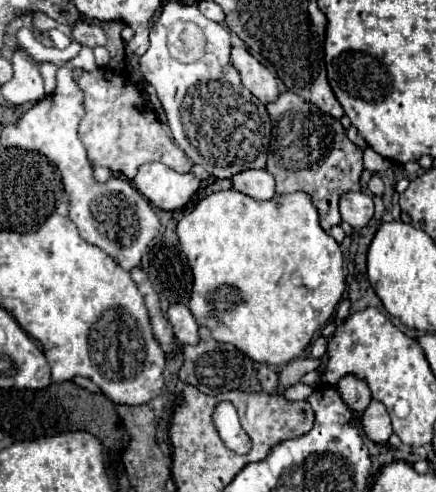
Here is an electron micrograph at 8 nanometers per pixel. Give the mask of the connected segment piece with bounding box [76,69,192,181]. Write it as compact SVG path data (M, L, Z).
M112 69L84 71L78 77L78 87L84 93L84 119L78 125L80 141L86 145L92 165L108 167L114 173L134 179L144 163L164 163L176 173L190 173L192 163L184 151L171 139L169 127L148 107L144 93L128 77Z

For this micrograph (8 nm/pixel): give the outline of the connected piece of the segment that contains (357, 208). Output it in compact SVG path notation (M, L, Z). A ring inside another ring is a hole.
M352 191L340 197L340 215L342 221L352 227L364 227L374 215L374 201L362 191Z

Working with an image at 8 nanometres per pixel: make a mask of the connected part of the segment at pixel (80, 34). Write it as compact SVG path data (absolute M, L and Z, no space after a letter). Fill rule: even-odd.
M76 21L72 25L72 37L86 45L86 47L98 47L98 45L106 45L106 35L102 31L100 25L94 23L84 23L84 21Z

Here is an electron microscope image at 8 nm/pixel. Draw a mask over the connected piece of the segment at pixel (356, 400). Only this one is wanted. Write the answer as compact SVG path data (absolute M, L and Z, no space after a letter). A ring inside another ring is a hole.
M346 375L346 379L338 381L338 395L342 397L344 405L354 413L356 419L360 419L372 401L370 389L360 379L354 379L352 375Z

